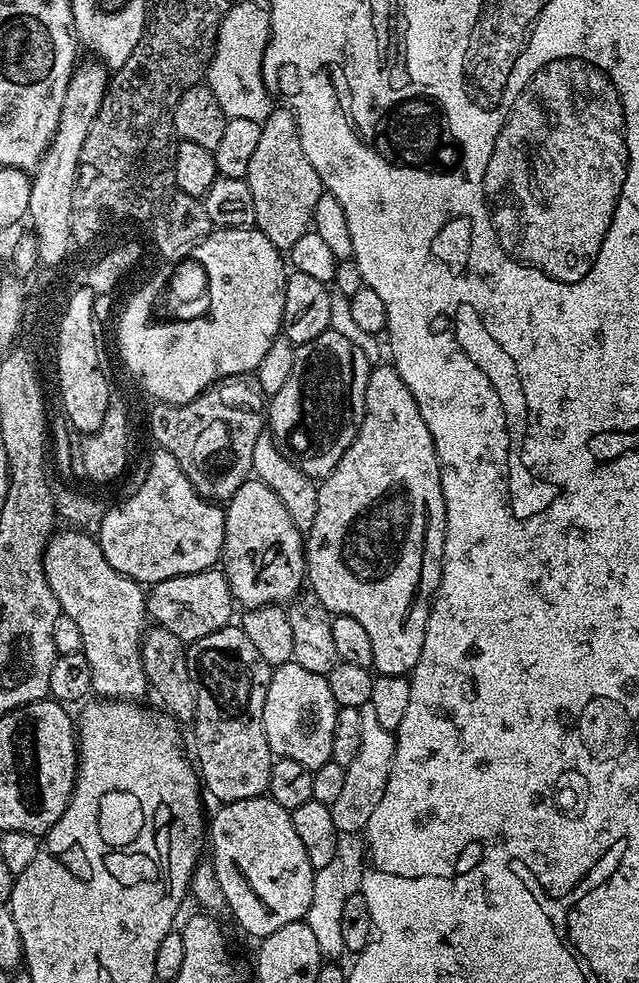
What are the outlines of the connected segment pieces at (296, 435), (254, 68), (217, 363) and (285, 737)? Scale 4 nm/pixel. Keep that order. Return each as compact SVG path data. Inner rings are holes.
M331 330L314 338L313 341L296 345L294 354L294 370L287 380L286 386L278 390L266 404L266 428L276 439L276 445L296 465L302 474L311 480L321 481L338 466L342 454L354 442L358 430L364 421L364 403L366 402L366 382L370 371L368 356L350 338L342 338L342 334Z
M233 3L220 24L220 33L216 39L216 52L212 56L212 65L208 67L206 83L211 88L218 106L222 106L229 118L250 118L263 122L272 113L274 101L268 97L269 85L264 83L262 62L268 46L268 37L272 35L272 22L267 7L256 4Z
M216 228L195 252L200 260L208 264L208 276L212 276L212 320L204 320L204 324L188 324L184 332L180 332L180 340L172 344L172 352L168 352L168 360L172 360L172 368L164 372L164 376L172 376L172 380L180 380L176 388L184 392L184 396L192 399L192 392L203 392L205 388L216 383L218 378L255 373L258 362L262 362L266 350L270 350L270 342L281 335L283 322L283 304L286 294L287 278L285 257L262 234L259 228ZM176 360L184 360L184 368L176 364Z
M291 662L273 667L270 686L266 690L266 702L262 706L262 722L266 730L266 742L277 757L294 758L294 762L302 762L302 766L313 770L322 767L332 758L337 711L327 676L310 674L310 670L302 670L302 666Z

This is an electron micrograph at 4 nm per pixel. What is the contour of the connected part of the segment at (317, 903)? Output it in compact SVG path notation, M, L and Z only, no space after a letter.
M342 832L338 838L338 850L334 862L329 866L317 869L313 876L314 892L311 894L310 909L307 910L305 923L317 939L320 955L326 960L339 959L344 951L342 942L342 913L346 900L359 891L363 885L363 874L366 870L366 842L361 833Z

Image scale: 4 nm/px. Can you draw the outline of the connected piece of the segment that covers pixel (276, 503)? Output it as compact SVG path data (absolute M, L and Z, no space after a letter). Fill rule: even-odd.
M250 478L234 490L232 499L226 504L226 535L224 537L224 554L222 571L228 579L233 601L237 605L244 604L245 609L261 608L267 604L287 605L301 595L306 584L308 564L304 560L305 533L294 526L294 518L290 518L286 506L282 506L282 498L270 490L261 480Z

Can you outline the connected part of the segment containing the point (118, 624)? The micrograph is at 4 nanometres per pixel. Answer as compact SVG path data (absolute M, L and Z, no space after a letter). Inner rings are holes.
M79 530L68 531L57 531L44 548L46 580L50 590L54 590L54 598L60 604L61 613L74 618L78 630L82 630L82 651L92 667L92 692L100 698L135 701L143 692L149 691L140 657L140 641L144 639L146 631L144 620L148 616L145 589L130 577L118 574L118 570L106 562L106 554L102 554L100 541L95 535Z

